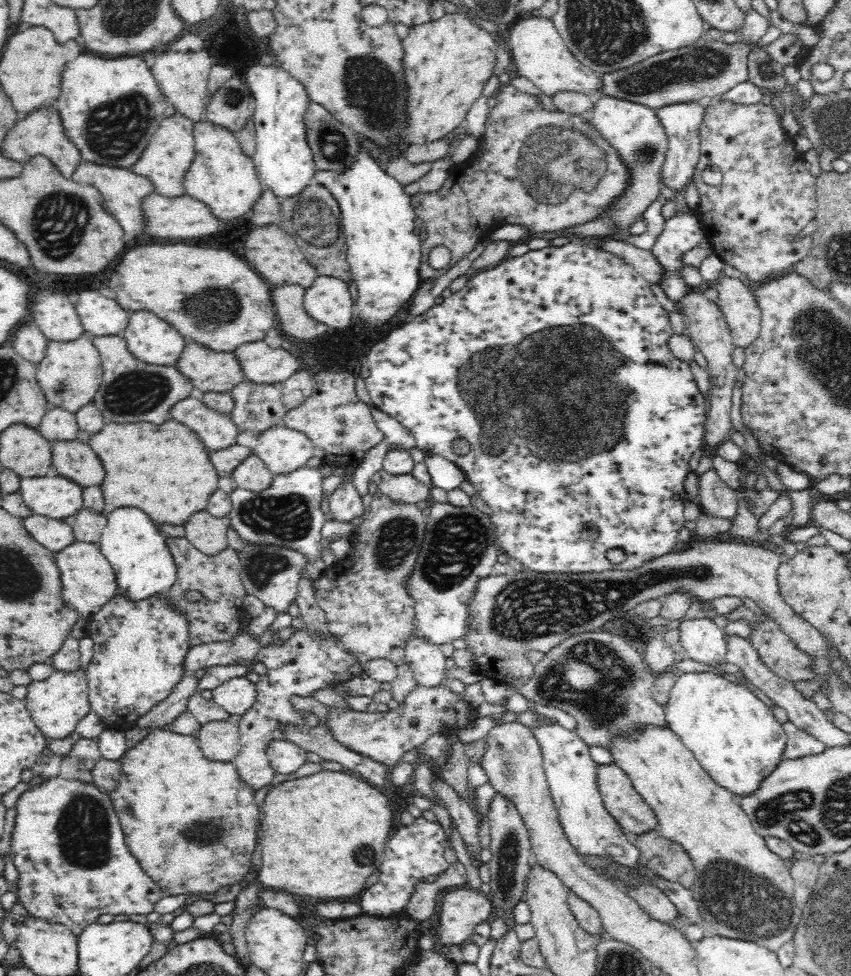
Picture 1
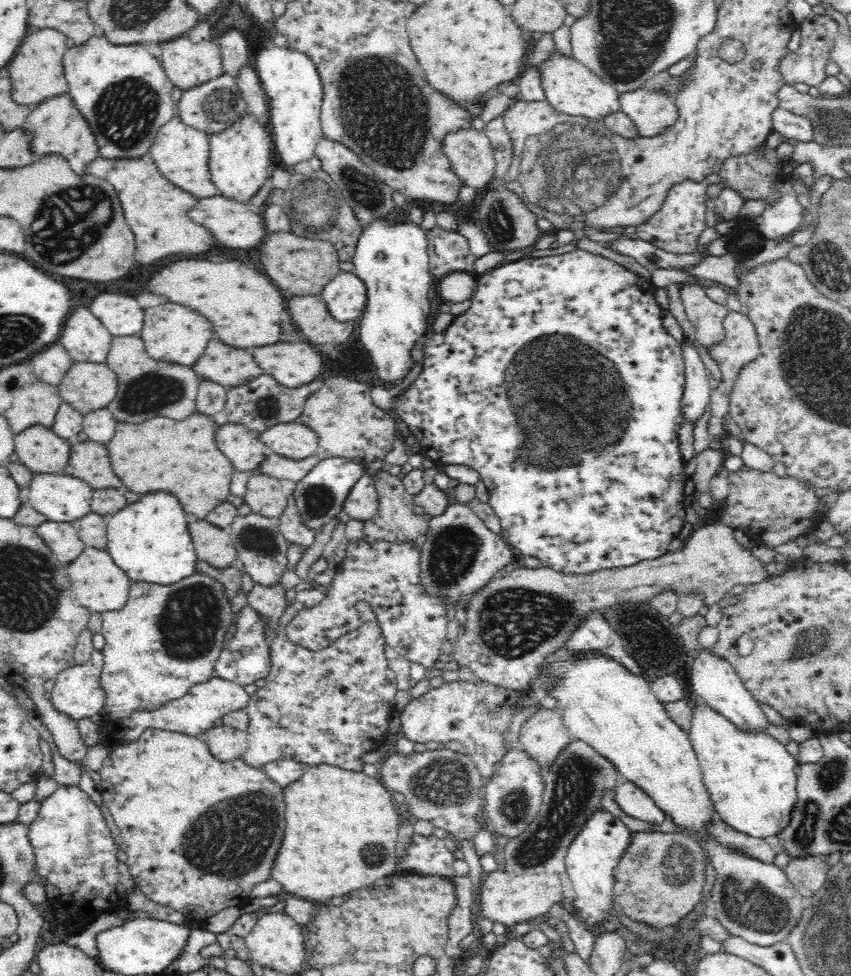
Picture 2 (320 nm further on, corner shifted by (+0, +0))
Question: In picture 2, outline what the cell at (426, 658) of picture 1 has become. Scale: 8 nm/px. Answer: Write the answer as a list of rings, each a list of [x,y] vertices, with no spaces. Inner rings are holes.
[[[366,539],[349,541],[346,547],[346,556],[335,570],[335,575],[329,584],[329,590],[320,604],[303,611],[300,611],[286,626],[286,636],[298,646],[303,646],[308,650],[320,650],[330,646],[334,640],[340,636],[356,630],[361,623],[358,614],[358,606],[362,602],[368,601],[368,607],[376,613],[376,619],[380,622],[382,634],[385,642],[411,663],[424,666],[426,670],[434,668],[438,656],[440,656],[442,642],[446,639],[448,628],[448,617],[446,614],[446,603],[442,597],[428,594],[424,591],[422,579],[420,579],[420,547],[414,541],[404,541],[399,543],[384,540],[369,542]]]

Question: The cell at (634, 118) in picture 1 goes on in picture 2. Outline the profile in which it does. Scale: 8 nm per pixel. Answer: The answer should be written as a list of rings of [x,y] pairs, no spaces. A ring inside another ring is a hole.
[[[636,89],[619,94],[620,110],[636,125],[639,136],[657,137],[678,118],[674,97],[664,91]]]

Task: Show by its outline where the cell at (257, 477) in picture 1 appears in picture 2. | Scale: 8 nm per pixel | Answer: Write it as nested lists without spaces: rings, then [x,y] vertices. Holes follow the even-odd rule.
[[[255,472],[249,477],[246,488],[243,499],[252,513],[267,518],[282,517],[288,499],[282,490],[282,479]]]

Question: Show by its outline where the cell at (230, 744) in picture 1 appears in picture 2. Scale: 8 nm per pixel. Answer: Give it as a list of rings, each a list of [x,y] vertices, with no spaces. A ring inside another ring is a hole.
[[[221,725],[208,729],[202,736],[216,759],[228,762],[241,758],[247,748],[247,731]]]

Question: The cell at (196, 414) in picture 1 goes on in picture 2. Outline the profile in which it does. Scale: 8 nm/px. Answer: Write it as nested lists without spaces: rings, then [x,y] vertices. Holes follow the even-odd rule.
[[[230,422],[224,426],[217,426],[218,428],[218,438],[216,438],[218,449],[231,461],[235,470],[238,472],[253,472],[255,473],[260,466],[264,463],[267,458],[264,456],[264,450],[262,448],[265,446],[259,438],[254,436],[252,431],[248,431],[243,425],[231,424]]]

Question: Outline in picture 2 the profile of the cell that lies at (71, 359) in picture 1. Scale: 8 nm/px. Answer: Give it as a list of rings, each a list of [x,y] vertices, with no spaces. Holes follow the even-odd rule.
[[[72,362],[57,387],[64,402],[83,416],[107,408],[118,391],[116,373],[107,364]]]

